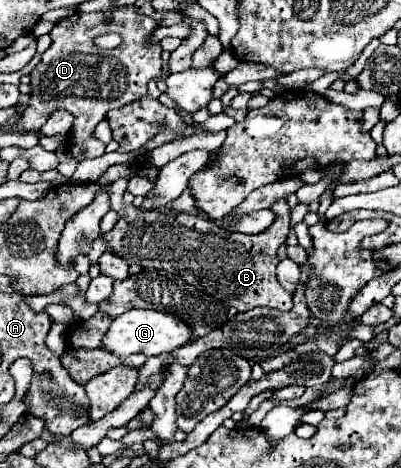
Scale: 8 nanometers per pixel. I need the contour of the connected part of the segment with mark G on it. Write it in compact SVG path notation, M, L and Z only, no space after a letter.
M127 310L121 316L117 316L109 330L105 332L101 340L101 348L109 354L115 354L119 358L127 358L131 354L145 354L145 356L159 356L159 354L171 354L173 350L185 346L191 340L189 328L171 314L165 312L153 312L153 310Z

